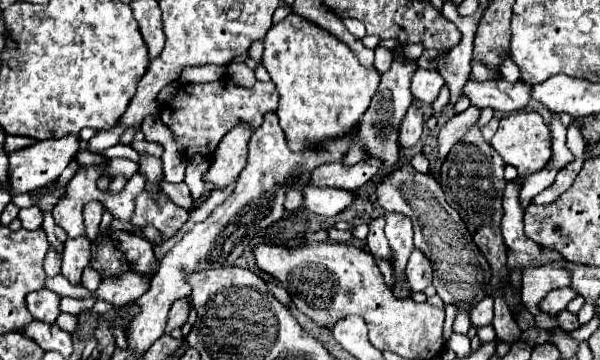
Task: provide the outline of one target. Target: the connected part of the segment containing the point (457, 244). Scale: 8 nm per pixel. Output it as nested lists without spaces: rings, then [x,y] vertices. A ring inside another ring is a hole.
[[[410,166],[396,168],[384,182],[376,186],[376,194],[384,210],[402,212],[412,218],[414,246],[422,250],[432,264],[440,264],[440,268],[434,270],[432,286],[446,304],[456,306],[454,332],[466,334],[470,330],[472,306],[486,298],[484,284],[486,280],[490,280],[490,264],[486,262],[486,258],[482,258],[482,252],[478,250],[478,246],[474,246],[472,238],[466,232],[456,230],[456,224],[462,226],[460,214],[446,204],[444,192],[434,176],[414,172]]]

